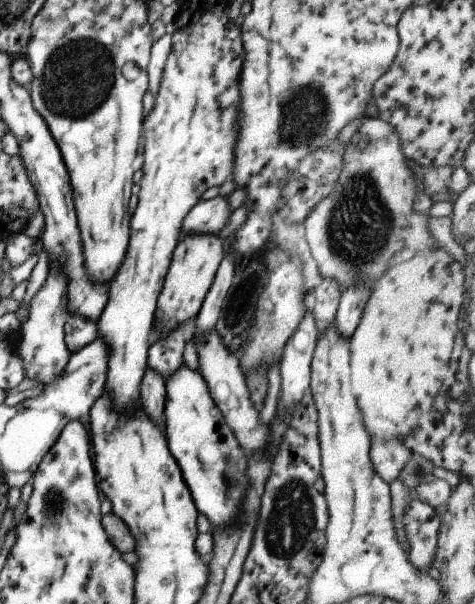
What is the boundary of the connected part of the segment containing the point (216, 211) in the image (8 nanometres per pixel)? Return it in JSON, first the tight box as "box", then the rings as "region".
{"box":[181,195,229,236],"region":[[[217,195],[199,200],[186,213],[181,224],[181,236],[219,233],[229,221],[228,196]]]}

